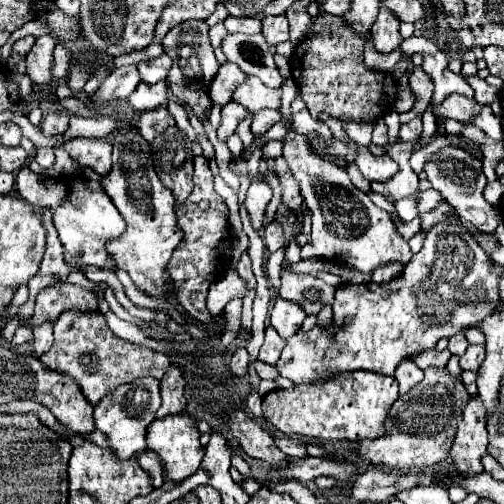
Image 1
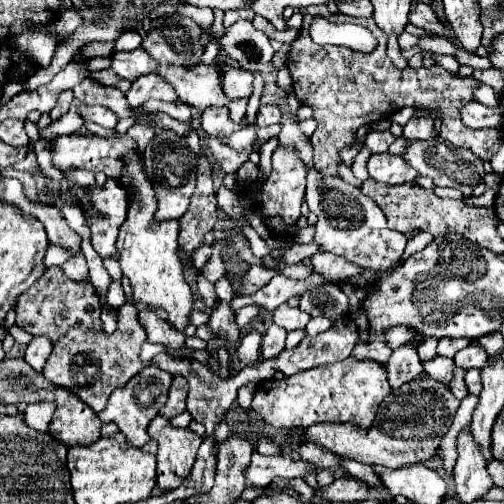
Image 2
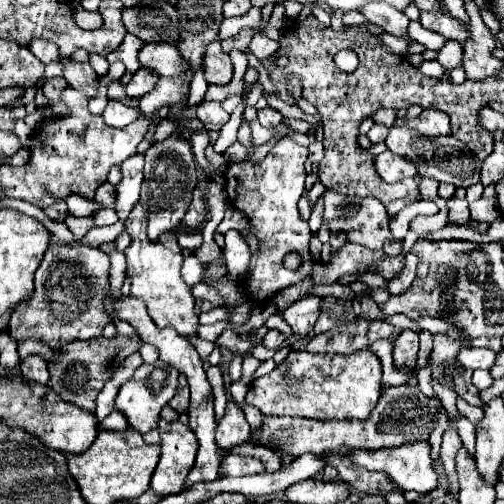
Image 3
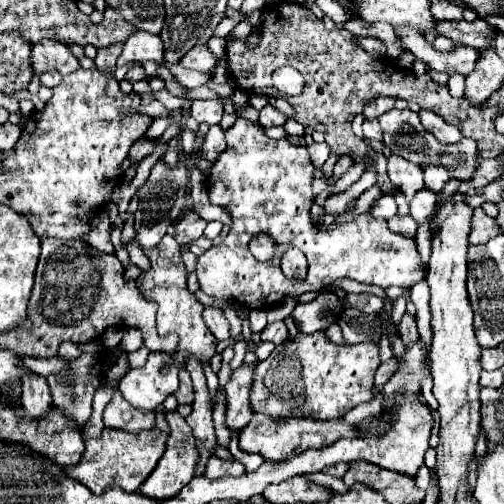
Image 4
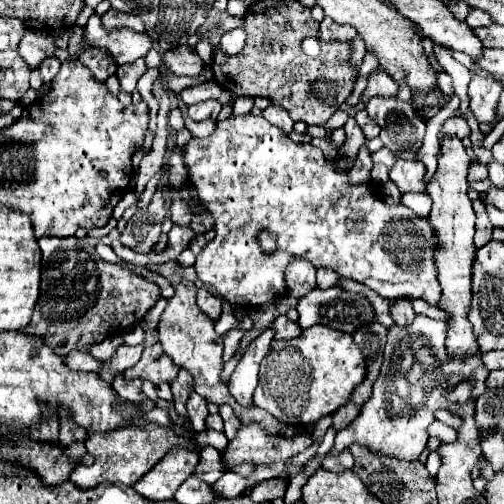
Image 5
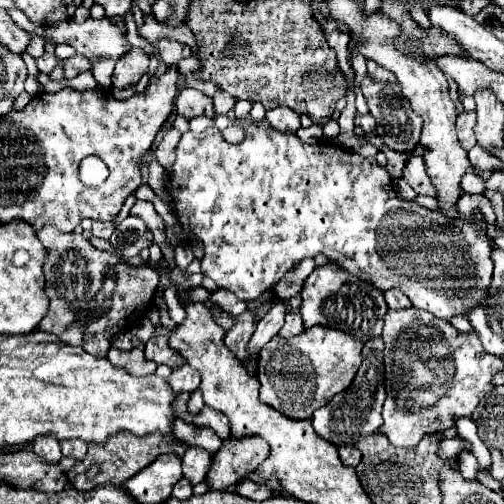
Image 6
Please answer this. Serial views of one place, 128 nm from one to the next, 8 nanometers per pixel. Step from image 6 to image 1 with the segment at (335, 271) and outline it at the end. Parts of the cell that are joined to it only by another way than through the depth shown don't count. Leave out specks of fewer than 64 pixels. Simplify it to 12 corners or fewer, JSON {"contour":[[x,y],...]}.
{"contour":[[278,298],[270,322],[282,338],[302,328],[302,306]]}

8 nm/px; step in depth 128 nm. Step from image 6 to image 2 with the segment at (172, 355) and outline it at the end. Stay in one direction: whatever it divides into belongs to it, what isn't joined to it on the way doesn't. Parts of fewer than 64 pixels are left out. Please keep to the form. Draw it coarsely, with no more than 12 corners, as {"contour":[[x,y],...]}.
{"contour":[[142,370],[98,414],[126,442],[150,440],[148,424],[168,398],[172,374]]}

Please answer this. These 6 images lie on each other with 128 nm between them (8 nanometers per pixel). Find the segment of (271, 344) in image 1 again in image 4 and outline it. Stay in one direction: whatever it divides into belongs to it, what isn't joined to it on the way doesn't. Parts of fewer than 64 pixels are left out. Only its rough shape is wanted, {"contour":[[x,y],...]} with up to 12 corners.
{"contour":[[284,322],[268,324],[262,342],[282,344],[288,338]]}

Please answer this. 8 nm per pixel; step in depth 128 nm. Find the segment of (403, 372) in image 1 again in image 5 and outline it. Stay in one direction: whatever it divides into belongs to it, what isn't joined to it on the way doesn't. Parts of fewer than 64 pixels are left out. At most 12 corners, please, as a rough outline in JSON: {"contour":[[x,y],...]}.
{"contour":[[404,298],[390,308],[394,322],[400,326],[412,324],[414,310]]}

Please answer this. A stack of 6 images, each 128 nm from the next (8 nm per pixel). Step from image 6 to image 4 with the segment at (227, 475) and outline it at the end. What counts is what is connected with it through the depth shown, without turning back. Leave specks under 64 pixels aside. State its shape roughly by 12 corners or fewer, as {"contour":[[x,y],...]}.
{"contour":[[252,414],[240,450],[280,462],[340,438],[344,420]]}

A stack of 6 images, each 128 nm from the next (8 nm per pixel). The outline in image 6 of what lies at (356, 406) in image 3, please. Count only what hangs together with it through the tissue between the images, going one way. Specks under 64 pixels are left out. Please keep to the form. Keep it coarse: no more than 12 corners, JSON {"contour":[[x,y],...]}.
{"contour":[[324,326],[260,352],[260,400],[306,420],[348,388],[360,340]]}

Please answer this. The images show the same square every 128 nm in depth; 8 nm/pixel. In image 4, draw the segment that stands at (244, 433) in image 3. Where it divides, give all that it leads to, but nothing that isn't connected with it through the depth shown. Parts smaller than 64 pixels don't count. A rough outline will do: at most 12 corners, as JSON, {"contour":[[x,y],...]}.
{"contour":[[242,364],[226,384],[226,428],[240,432],[250,416],[254,368]]}

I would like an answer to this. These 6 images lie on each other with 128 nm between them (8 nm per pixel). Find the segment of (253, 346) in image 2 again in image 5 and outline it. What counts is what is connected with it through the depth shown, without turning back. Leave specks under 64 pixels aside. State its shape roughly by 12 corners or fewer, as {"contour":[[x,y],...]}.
{"contour":[[204,288],[198,290],[198,306],[218,322],[222,314],[220,298],[210,296]]}

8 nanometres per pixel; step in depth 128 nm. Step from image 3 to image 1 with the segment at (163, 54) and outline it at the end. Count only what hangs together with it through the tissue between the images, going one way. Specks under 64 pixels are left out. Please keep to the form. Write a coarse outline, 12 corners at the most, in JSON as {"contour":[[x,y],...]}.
{"contour":[[232,62],[222,64],[210,84],[214,106],[228,104],[246,74]]}

